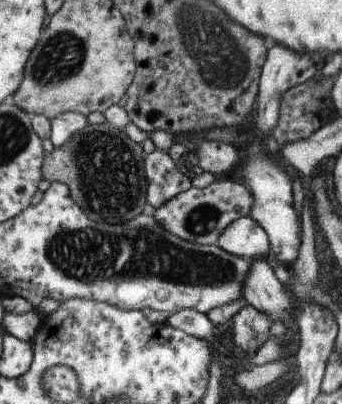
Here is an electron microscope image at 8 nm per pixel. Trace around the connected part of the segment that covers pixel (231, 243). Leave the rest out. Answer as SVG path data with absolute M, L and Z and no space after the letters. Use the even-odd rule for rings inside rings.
M245 216L235 219L223 231L217 245L231 255L257 259L269 251L268 233L253 218Z

